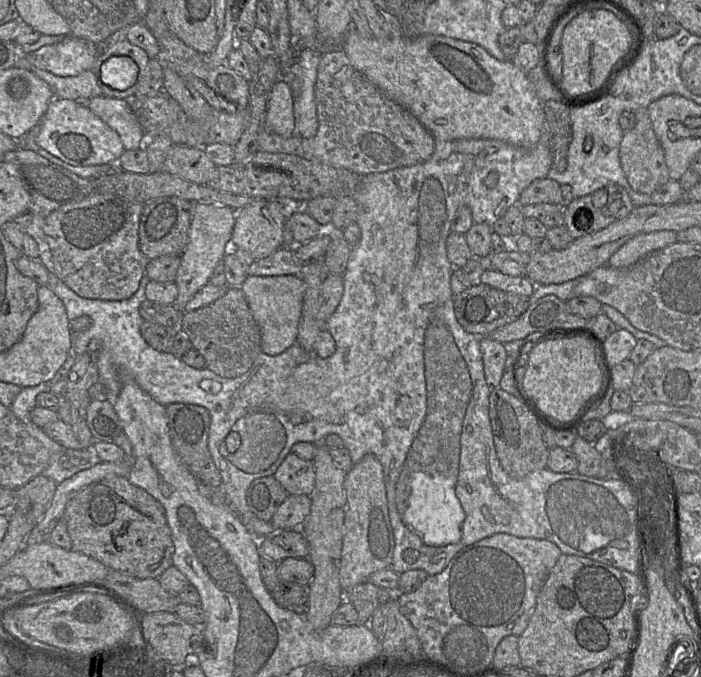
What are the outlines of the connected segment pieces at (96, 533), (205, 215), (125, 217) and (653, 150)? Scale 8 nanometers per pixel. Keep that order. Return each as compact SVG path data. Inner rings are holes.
M106 477L81 489L67 503L64 519L72 541L72 550L92 557L110 570L138 579L157 579L172 566L174 545L165 509L145 490L131 484L127 477Z
M194 203L188 243L180 255L181 262L174 281L178 287L178 297L175 305L181 311L184 311L185 305L196 292L209 282L215 266L223 260L223 257L231 248L230 239L235 218L236 212L230 207Z
M93 193L47 216L26 212L13 219L38 245L39 261L77 295L119 301L138 289L149 260L139 249L139 222L144 203L110 193Z
M647 109L634 111L636 125L624 132L620 144L619 157L622 170L631 188L642 194L651 195L654 191L670 179L665 163L664 151L653 131L651 119Z

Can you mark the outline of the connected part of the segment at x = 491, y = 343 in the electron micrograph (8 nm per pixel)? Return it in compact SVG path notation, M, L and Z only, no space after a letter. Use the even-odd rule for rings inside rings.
M479 337L479 339L486 382L491 389L500 388L507 359L505 346L490 337Z

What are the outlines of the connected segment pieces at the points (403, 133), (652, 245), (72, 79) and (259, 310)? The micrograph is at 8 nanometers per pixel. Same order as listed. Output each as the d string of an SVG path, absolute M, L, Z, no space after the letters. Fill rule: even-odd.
M342 49L321 55L315 85L318 129L314 137L292 135L288 138L273 133L263 121L257 135L258 150L270 153L294 154L302 158L341 167L365 175L428 161L435 149L435 138L422 123L400 104L388 98L350 63Z
M668 230L639 234L623 244L609 259L608 266L627 268L647 256L677 242L677 233Z
M21 53L18 54L14 66L31 71L44 80L52 89L54 98L86 102L92 97L102 95L101 87L93 70L83 71L76 76L62 77L33 66Z
M248 275L241 285L252 315L261 332L261 352L276 356L296 343L302 313L305 284L301 277Z

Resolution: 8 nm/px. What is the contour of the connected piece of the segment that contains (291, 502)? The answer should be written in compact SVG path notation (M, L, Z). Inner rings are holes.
M289 495L274 513L271 524L275 530L299 529L311 512L311 497Z

